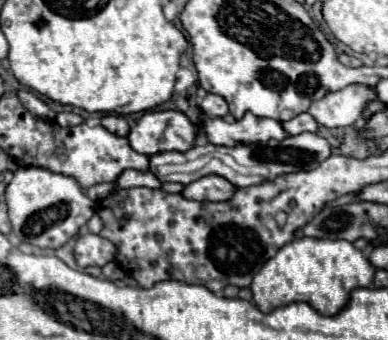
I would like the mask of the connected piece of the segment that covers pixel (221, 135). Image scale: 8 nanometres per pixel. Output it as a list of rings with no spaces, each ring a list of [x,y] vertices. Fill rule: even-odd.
[[[246,113],[240,121],[234,123],[226,123],[224,119],[210,119],[206,115],[202,115],[204,119],[204,133],[208,137],[210,143],[214,145],[250,145],[254,141],[262,143],[262,141],[270,141],[270,139],[286,139],[290,137],[284,129],[280,121],[268,119],[268,117],[256,117],[252,113]]]

